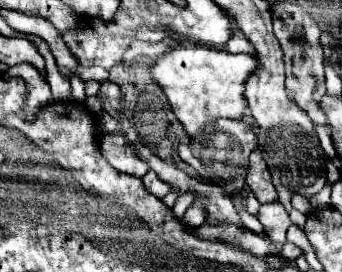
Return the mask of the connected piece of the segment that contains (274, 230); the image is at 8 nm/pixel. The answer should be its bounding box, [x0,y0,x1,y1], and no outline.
[257,203,291,245]

